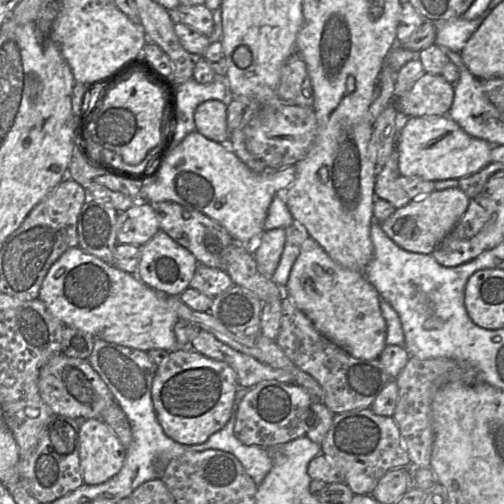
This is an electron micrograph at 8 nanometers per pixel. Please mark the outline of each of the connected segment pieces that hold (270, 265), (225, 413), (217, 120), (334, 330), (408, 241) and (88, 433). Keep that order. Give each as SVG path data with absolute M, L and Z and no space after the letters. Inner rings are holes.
M283 228L264 231L253 253L258 271L270 278L274 274L284 249L286 232Z
M189 346L169 351L153 378L151 398L157 420L165 434L184 445L202 444L229 421L239 388L232 367L201 355Z
M207 100L194 112L196 131L205 138L228 146L227 106L219 100Z
M309 237L302 243L283 294L311 320L323 336L351 356L364 360L376 359L385 348L387 327L380 310L381 298L377 290L363 272L353 271L336 263L313 238Z
M459 187L434 190L396 209L389 218L380 222L380 226L383 232L402 249L414 253L432 254L464 215L469 200Z
M101 418L85 421L80 426L79 437L80 467L85 484L102 484L121 470L127 448Z

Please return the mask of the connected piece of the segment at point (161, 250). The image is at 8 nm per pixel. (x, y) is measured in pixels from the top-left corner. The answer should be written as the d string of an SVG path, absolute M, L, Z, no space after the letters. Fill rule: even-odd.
M159 230L141 247L140 263L136 276L158 293L179 296L190 286L197 265L197 259L189 250L175 242L162 230Z

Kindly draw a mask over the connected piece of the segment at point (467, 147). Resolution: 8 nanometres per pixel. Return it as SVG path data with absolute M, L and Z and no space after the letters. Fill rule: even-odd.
M401 116L395 149L399 154L399 173L404 177L418 177L428 181L457 179L474 174L491 163L492 145L469 136L448 116Z

